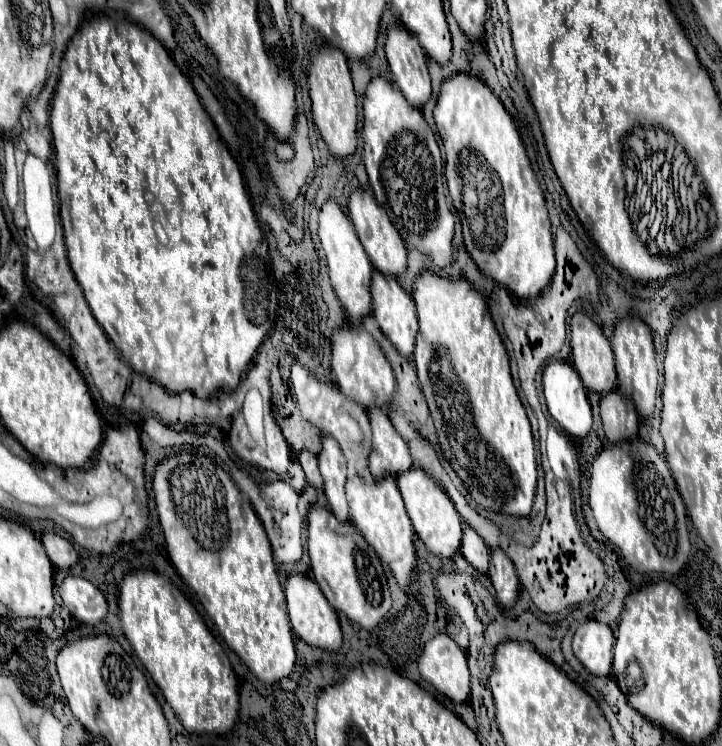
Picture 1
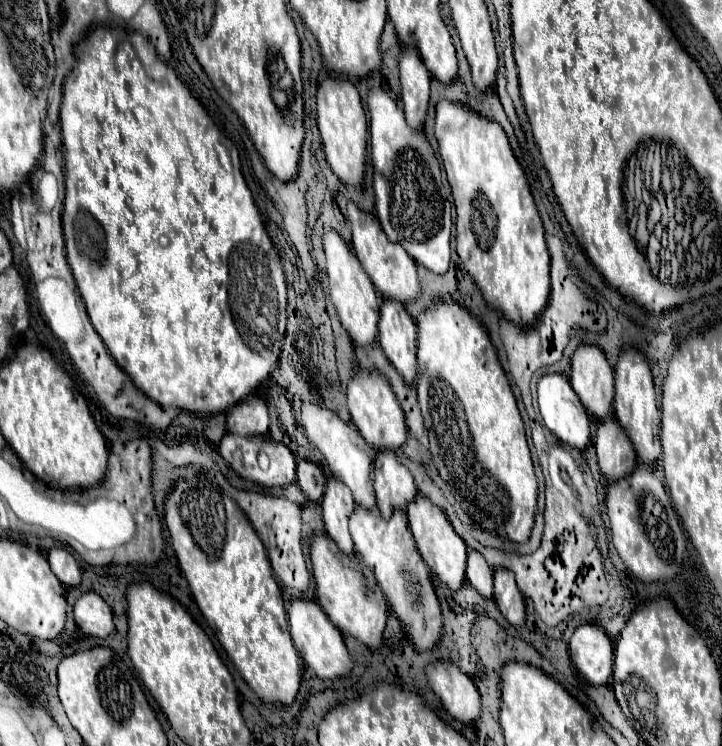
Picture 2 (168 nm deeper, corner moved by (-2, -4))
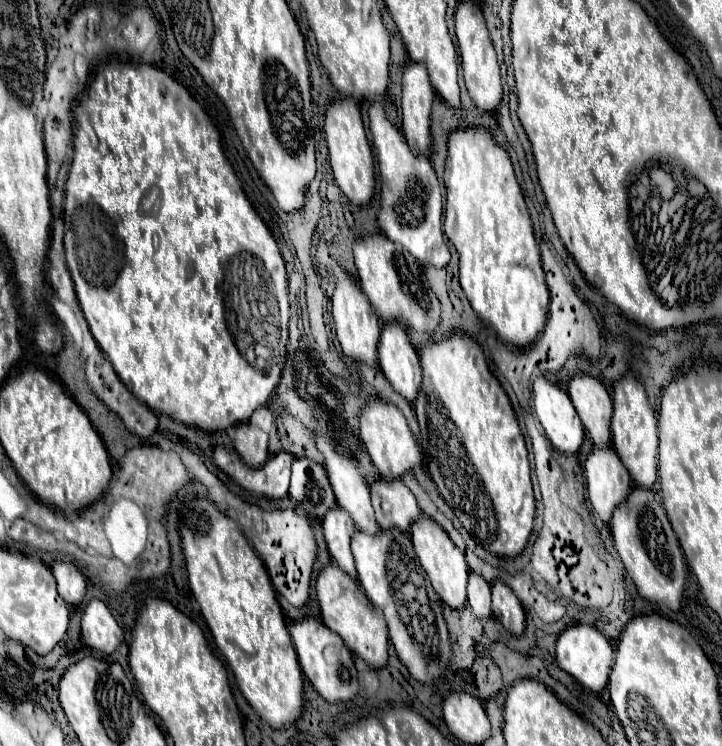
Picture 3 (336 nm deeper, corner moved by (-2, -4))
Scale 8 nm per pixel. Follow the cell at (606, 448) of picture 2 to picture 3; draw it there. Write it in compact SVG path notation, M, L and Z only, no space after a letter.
M612 447L594 449L584 463L586 497L594 515L602 523L610 523L614 509L626 499L632 481Z

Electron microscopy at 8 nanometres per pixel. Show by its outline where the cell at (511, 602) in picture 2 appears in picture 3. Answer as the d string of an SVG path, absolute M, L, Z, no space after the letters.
M498 579L492 583L492 617L498 619L512 635L522 635L526 625L524 609L514 591Z

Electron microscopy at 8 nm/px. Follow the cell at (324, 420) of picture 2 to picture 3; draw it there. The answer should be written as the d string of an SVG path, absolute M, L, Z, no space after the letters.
M322 433L316 435L316 447L326 459L324 467L328 471L328 477L330 477L330 483L332 483L332 489L334 489L334 495L336 495L336 503L340 505L340 509L350 513L358 531L364 531L364 533L370 533L370 535L380 533L380 527L374 519L374 509L372 509L372 503L370 503L370 489L368 489L366 481L362 479L362 475L358 473L358 461L352 459L352 457L340 457L336 453L336 449L332 447L332 439L322 435Z

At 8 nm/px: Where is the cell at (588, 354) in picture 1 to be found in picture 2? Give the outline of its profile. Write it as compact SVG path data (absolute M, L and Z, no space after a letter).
M586 343L576 347L572 355L570 383L582 405L598 419L604 419L612 413L614 371L600 347Z

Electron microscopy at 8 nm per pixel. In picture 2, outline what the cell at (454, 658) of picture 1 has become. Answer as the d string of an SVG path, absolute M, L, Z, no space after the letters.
M434 661L426 667L428 683L440 697L446 711L458 721L476 721L480 717L480 693L474 681L448 661Z

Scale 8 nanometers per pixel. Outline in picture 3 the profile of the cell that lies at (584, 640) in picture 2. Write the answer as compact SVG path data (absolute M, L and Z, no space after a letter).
M574 623L570 627L566 627L558 641L556 641L556 665L566 671L568 675L572 675L582 687L586 687L592 693L600 693L606 685L608 685L608 675L614 663L614 649L608 643L608 639L592 625L584 625L584 623Z

